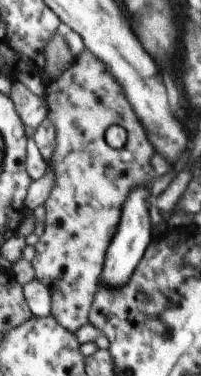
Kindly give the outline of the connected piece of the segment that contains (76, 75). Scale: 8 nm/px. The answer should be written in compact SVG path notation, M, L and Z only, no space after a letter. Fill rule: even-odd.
M90 51L80 53L71 67L64 71L60 79L51 82L48 87L52 106L50 113L56 122L56 148L50 159L50 167L54 171L54 187L50 197L44 201L45 210L44 233L34 245L36 255L32 259L35 279L38 279L54 296L52 297L52 317L56 318L70 333L75 333L84 325L89 324L89 313L97 298L98 285L104 259L109 252L110 241L118 229L122 203L129 200L130 193L142 185L150 185L156 171L150 163L154 145L150 145L146 131L134 115L132 105L126 101L122 87L116 79L106 71L100 59L96 59ZM109 127L123 127L128 135L124 147L112 149L106 143L105 133Z

